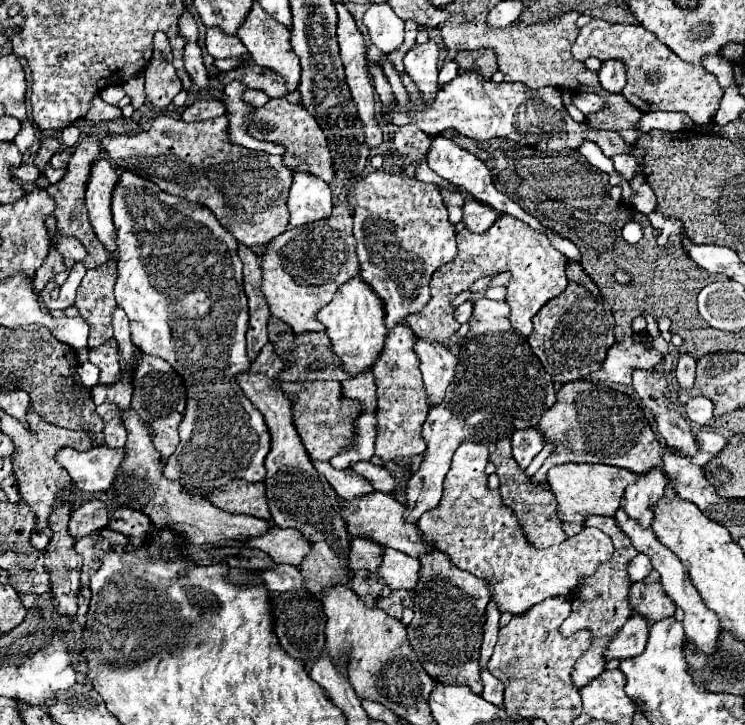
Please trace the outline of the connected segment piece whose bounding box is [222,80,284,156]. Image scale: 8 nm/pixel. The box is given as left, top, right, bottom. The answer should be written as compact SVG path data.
M234 80L232 84L228 84L224 88L224 98L222 104L226 108L226 118L228 118L228 134L230 134L230 144L242 146L242 148L250 148L250 150L262 150L268 154L284 154L284 148L278 144L264 144L252 136L246 134L246 118L252 112L252 106L242 102L242 92L244 92L244 84Z

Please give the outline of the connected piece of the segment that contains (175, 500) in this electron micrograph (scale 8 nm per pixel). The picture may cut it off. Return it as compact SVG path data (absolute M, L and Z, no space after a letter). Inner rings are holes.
M120 360L120 366L122 366L122 378L114 386L92 388L92 398L96 404L114 402L120 408L122 422L128 432L128 440L124 446L126 450L124 464L120 464L120 472L116 472L116 480L112 484L114 494L116 494L116 504L144 512L156 528L174 530L190 544L206 544L206 542L220 542L220 540L248 540L248 538L264 534L270 528L266 520L258 520L246 514L228 514L208 504L208 500L204 500L202 496L196 496L184 490L184 486L178 480L168 480L164 476L164 460L152 444L152 434L146 428L146 424L140 420L136 410L132 410L130 406L132 392L134 392L132 368L128 366L126 360Z

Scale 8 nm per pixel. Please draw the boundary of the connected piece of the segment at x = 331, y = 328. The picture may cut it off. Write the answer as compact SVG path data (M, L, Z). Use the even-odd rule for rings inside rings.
M360 276L352 278L334 294L334 300L318 312L318 320L326 326L326 336L330 338L332 352L342 360L344 372L350 376L360 376L374 366L384 348L388 330L384 326L382 300L376 298L376 294Z

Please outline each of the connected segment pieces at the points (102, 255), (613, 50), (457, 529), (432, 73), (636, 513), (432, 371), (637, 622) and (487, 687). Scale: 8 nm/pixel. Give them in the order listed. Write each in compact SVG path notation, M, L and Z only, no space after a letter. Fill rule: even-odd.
M84 138L84 140L76 146L76 150L74 150L74 154L72 154L72 158L70 158L70 162L68 162L68 168L66 168L64 178L62 178L60 182L48 186L48 194L52 194L52 198L54 198L54 202L56 202L54 214L56 214L58 230L60 230L60 234L74 236L74 238L78 238L78 240L84 244L84 248L86 248L86 252L88 252L86 258L84 258L84 266L86 266L86 268L98 268L98 266L102 266L102 264L108 262L108 252L104 250L104 246L100 244L100 240L98 240L96 234L92 232L92 226L90 226L90 222L88 222L88 212L86 212L86 206L84 206L84 192L86 192L86 184L88 184L88 172L90 172L94 160L96 160L98 154L100 154L98 142L100 142L100 138Z
M590 20L586 26L580 28L578 38L572 44L572 54L580 62L590 57L596 57L602 62L606 60L624 62L628 84L624 86L622 96L640 112L654 112L654 110L684 112L694 120L694 124L702 126L716 116L720 100L724 96L724 90L714 74L706 72L700 64L688 64L680 60L652 32L646 32L636 24L626 26L626 24L608 24L604 20Z
M464 442L456 450L444 478L444 496L438 508L420 518L418 528L422 530L424 540L448 554L454 566L486 580L500 614L510 612L520 616L546 598L568 594L580 580L594 574L614 548L612 540L596 528L582 528L582 532L570 540L544 550L532 548L524 538L514 512L502 504L500 492L486 486L488 476L484 474L484 468L488 456L488 446L480 442Z
M426 42L420 46L416 44L404 56L404 72L408 72L412 82L418 86L424 104L430 104L430 100L436 98L438 52L440 52L440 48L434 42Z
M652 468L652 472L640 474L640 478L630 484L624 492L624 510L630 518L638 520L642 526L652 524L652 504L664 496L666 476L662 468Z
M416 338L414 342L414 352L420 360L420 370L424 376L424 386L430 398L430 406L436 406L444 400L444 392L452 382L458 360L442 344L420 340L420 338Z
M632 614L626 624L612 636L610 644L606 646L604 660L624 660L642 654L648 640L648 630L650 622L640 614Z
M484 670L482 674L482 682L484 682L484 690L482 690L482 698L496 704L496 706L502 706L502 696L504 696L504 686L498 678L494 678L488 670Z

